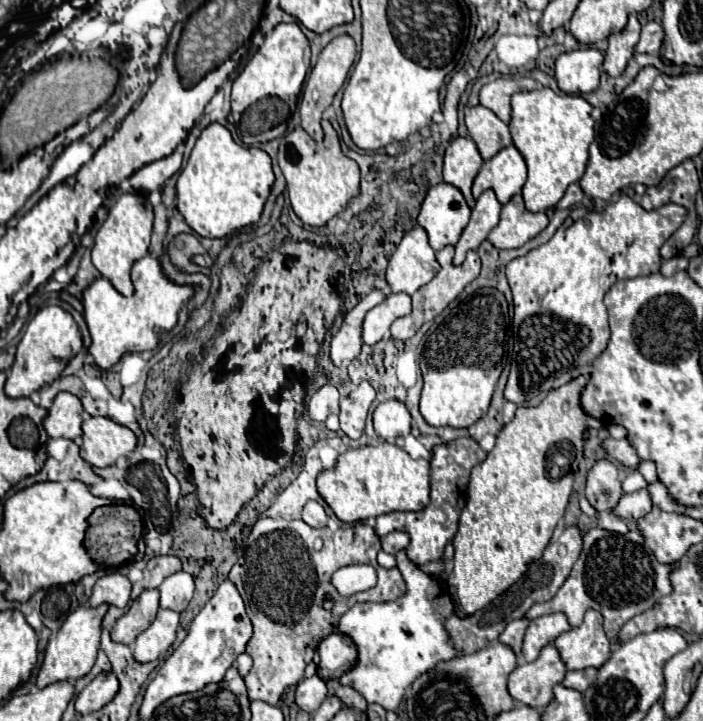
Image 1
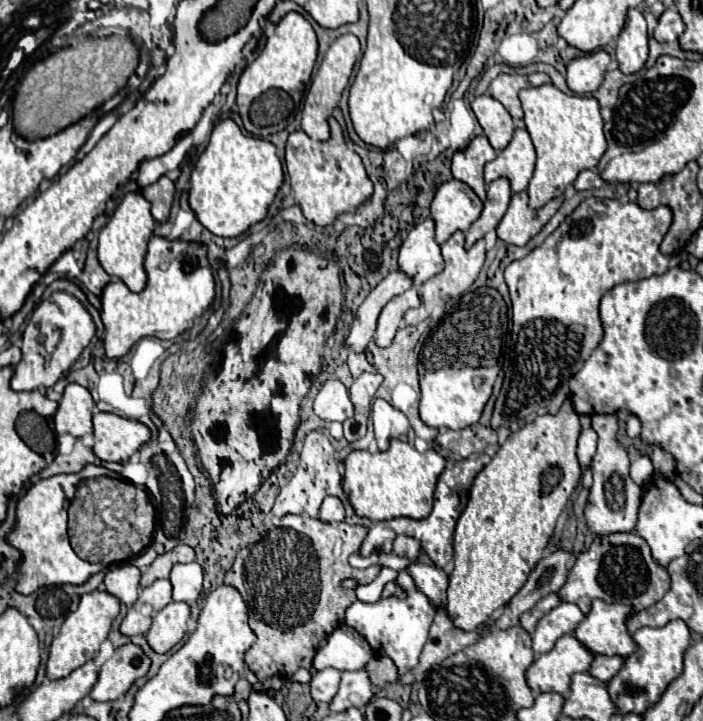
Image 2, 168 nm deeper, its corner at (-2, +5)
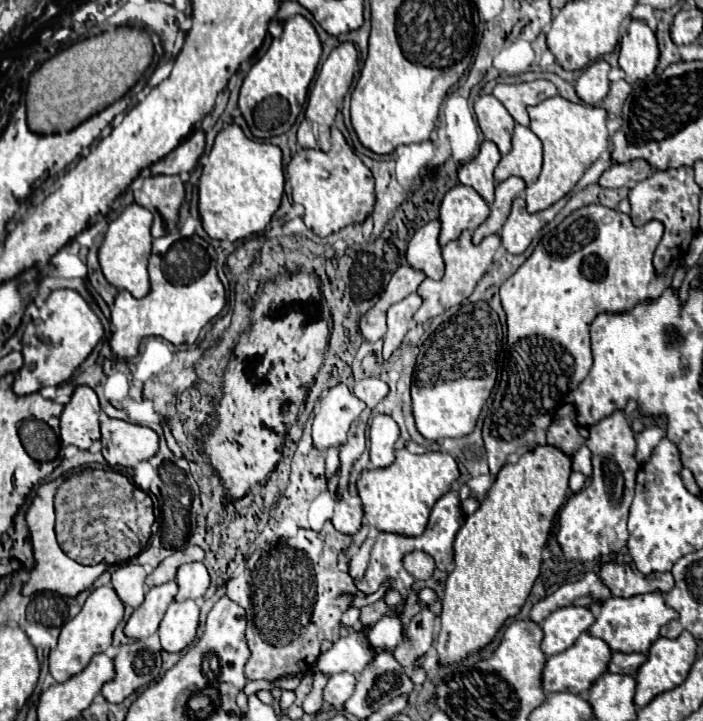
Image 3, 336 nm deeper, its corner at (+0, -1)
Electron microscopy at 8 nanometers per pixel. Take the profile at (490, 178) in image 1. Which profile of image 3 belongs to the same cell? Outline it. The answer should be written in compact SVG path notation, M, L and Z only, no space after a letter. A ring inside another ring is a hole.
M516 125L512 135L512 151L508 155L502 155L494 179L496 183L502 183L504 179L516 175L526 181L526 185L532 185L542 169L542 143L540 139L522 125Z

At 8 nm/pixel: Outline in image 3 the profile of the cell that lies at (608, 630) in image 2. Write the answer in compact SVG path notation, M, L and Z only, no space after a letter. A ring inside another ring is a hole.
M646 593L646 595L636 595L632 599L616 599L610 597L600 605L600 611L596 615L596 621L590 625L588 633L592 637L598 637L608 643L612 651L620 653L648 653L648 647L652 645L654 639L658 639L658 631L662 625L668 621L676 619L676 611L666 607L664 597L660 593Z

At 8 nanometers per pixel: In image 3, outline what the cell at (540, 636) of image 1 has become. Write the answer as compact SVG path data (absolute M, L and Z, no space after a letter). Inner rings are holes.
M562 607L554 613L550 613L544 623L544 639L540 643L540 649L546 657L556 655L564 649L568 649L580 633L584 633L594 623L594 615L586 607Z

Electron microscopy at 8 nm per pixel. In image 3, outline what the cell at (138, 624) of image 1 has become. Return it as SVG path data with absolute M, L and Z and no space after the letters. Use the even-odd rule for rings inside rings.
M176 581L152 587L146 593L144 603L138 609L134 609L134 613L130 615L124 627L124 635L130 639L144 639L154 635L158 631L160 619L164 617L168 605L174 601L176 591L178 591Z

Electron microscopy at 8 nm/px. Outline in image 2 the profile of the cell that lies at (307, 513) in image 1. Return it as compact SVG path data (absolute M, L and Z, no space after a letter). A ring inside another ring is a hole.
M326 497L324 499L322 521L344 521L344 503L338 497Z

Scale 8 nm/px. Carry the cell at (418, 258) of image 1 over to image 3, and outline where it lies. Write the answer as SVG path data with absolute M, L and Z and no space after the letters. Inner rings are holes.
M438 221L426 223L414 233L406 251L408 265L416 271L422 271L430 279L442 279L444 275L444 261L438 245L438 231L440 231Z

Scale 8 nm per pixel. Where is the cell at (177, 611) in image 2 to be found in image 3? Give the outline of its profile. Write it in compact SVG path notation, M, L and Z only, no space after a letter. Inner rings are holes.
M188 599L182 603L172 603L158 627L162 649L168 653L180 653L184 647L192 643L198 627L198 605Z

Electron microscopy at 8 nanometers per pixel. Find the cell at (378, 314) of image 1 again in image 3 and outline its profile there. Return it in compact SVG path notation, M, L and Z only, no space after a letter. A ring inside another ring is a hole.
M410 293L408 297L404 297L402 301L394 303L390 309L388 309L388 315L386 315L386 323L388 323L388 331L384 335L384 359L388 359L392 355L392 351L396 351L408 331L408 323L410 319L414 317L414 313L418 311L422 299L420 295L416 293Z

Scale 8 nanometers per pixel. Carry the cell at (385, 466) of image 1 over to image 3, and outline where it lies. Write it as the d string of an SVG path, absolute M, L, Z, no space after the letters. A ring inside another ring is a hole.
M406 447L398 449L392 465L382 469L364 469L356 481L364 521L378 531L416 537L426 529L432 505L450 489L454 479L458 479L458 465L452 455L434 451L414 455Z

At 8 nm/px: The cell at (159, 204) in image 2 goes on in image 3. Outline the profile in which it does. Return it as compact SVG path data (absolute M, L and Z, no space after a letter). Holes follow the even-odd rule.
M178 175L144 177L142 187L134 191L134 199L154 215L152 237L176 231L178 209L184 201L184 183Z

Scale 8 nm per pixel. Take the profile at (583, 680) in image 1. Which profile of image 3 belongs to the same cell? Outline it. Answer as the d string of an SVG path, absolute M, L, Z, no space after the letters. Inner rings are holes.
M612 653L612 659L608 663L608 671L610 673L622 673L622 675L632 675L638 671L640 663L644 663L644 655L636 655L636 653Z

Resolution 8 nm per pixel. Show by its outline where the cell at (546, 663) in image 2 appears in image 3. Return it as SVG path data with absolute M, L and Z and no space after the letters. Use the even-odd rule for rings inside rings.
M582 633L572 647L546 659L546 665L542 671L542 689L546 693L554 693L554 691L568 691L568 693L576 693L576 695L584 693L600 675L606 673L610 657L612 657L612 651L608 649L608 645L602 639Z

